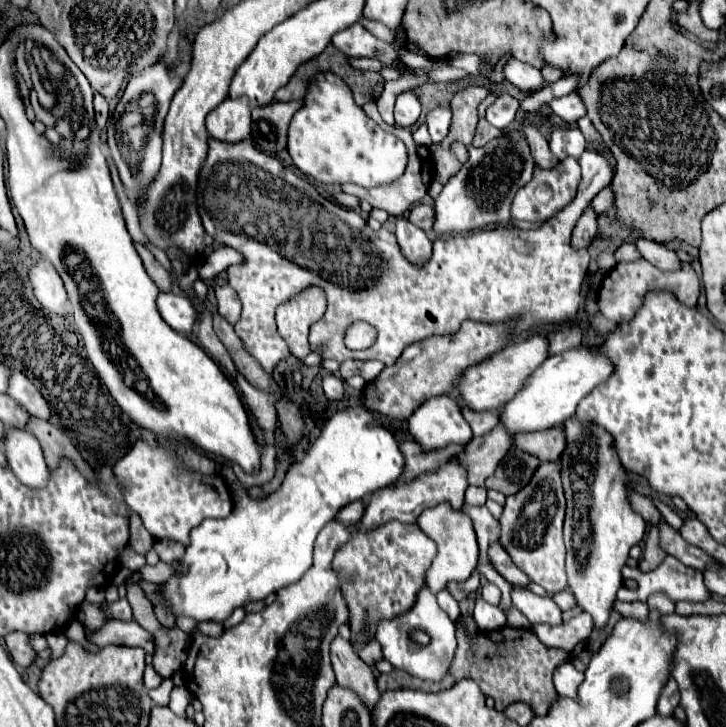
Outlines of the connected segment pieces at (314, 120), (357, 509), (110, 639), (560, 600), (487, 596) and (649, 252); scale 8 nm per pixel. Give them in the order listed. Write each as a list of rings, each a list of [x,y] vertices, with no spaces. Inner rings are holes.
[[[317,75],[309,83],[303,107],[297,109],[289,123],[287,151],[297,169],[325,185],[355,183],[367,189],[393,183],[405,173],[407,151],[401,139],[385,133],[365,111],[353,101],[353,93],[337,75]]]
[[[357,501],[357,503],[351,503],[351,505],[347,505],[347,507],[343,507],[337,515],[335,515],[335,519],[333,521],[339,521],[339,523],[359,523],[359,519],[361,519],[361,515],[363,515],[363,509],[365,509],[365,503],[361,503],[361,501]]]
[[[109,619],[101,629],[91,631],[91,635],[87,635],[87,641],[91,645],[97,645],[99,649],[103,649],[105,645],[139,645],[149,655],[153,655],[153,637],[135,619]]]
[[[563,589],[563,591],[555,593],[553,601],[561,607],[561,611],[569,611],[569,609],[575,607],[575,597],[573,597],[573,593],[569,589]]]
[[[485,583],[485,585],[481,587],[481,597],[483,597],[487,603],[491,603],[491,605],[499,605],[499,601],[501,601],[501,591],[499,591],[493,583]]]
[[[639,239],[635,241],[639,253],[643,259],[647,259],[649,263],[653,263],[655,267],[659,267],[661,271],[671,271],[677,269],[679,257],[675,255],[673,249],[667,249],[665,245],[657,243],[657,241],[649,241],[649,239]]]

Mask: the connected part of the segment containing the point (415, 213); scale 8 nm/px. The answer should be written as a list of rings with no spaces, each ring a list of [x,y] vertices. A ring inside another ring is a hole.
[[[419,203],[417,207],[411,209],[411,213],[409,213],[409,221],[411,221],[413,225],[417,225],[419,229],[429,231],[429,229],[431,229],[431,223],[433,223],[433,207],[431,207],[431,205],[423,205],[423,203]]]

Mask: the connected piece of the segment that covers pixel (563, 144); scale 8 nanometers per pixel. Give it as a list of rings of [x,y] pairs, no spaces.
[[[577,127],[575,129],[553,129],[551,139],[549,139],[549,149],[553,151],[557,159],[565,159],[565,157],[579,159],[585,147],[587,147],[587,141]]]

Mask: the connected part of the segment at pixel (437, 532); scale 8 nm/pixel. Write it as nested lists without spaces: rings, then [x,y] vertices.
[[[441,503],[433,509],[425,509],[419,515],[417,525],[421,527],[421,531],[425,531],[437,543],[437,549],[439,549],[437,557],[433,559],[433,565],[429,567],[429,571],[425,575],[427,587],[433,593],[437,593],[437,591],[445,589],[445,585],[449,581],[469,579],[469,575],[475,571],[477,559],[479,559],[479,547],[477,547],[477,537],[475,537],[471,519],[461,509],[453,509],[453,507],[449,507],[449,503]]]

